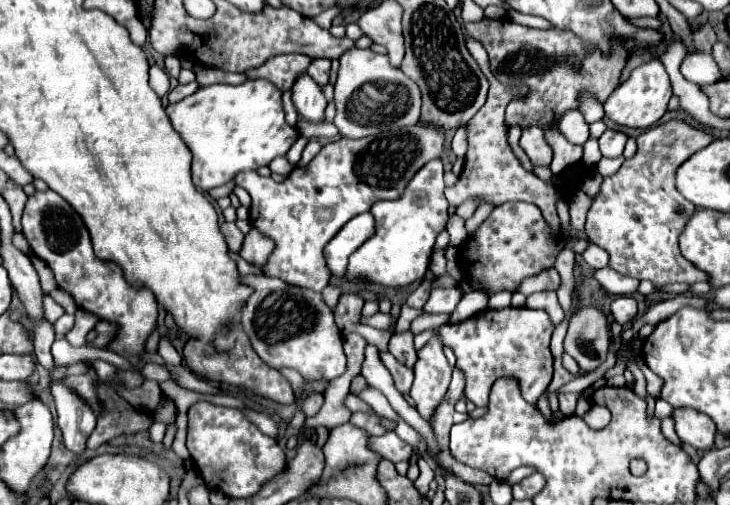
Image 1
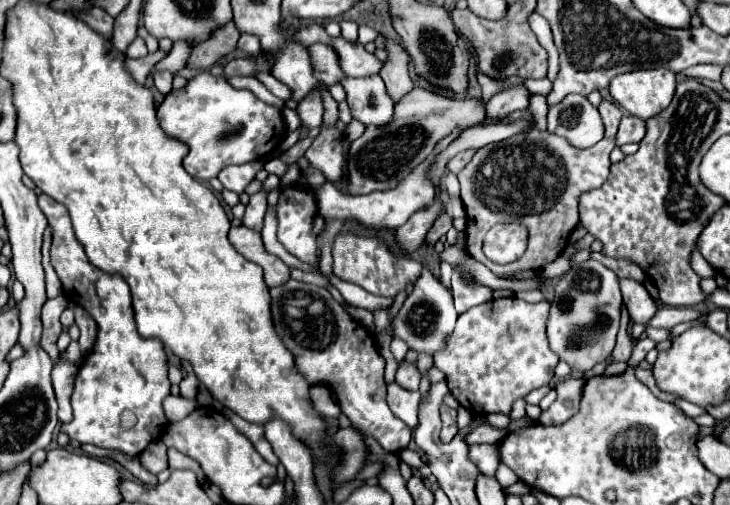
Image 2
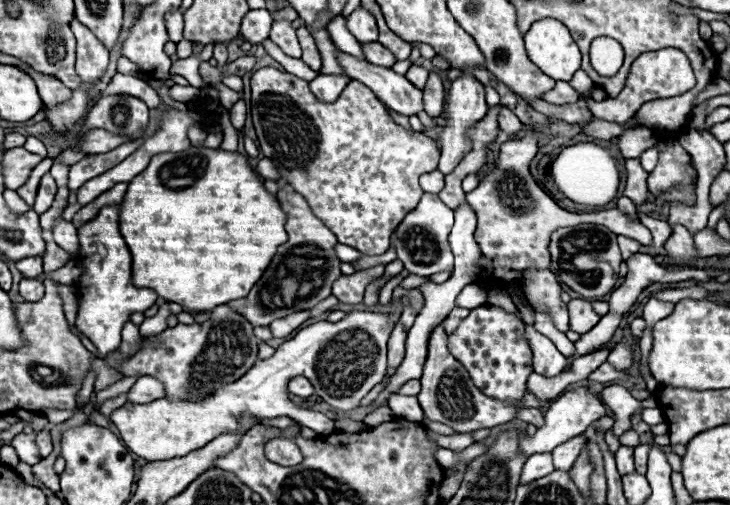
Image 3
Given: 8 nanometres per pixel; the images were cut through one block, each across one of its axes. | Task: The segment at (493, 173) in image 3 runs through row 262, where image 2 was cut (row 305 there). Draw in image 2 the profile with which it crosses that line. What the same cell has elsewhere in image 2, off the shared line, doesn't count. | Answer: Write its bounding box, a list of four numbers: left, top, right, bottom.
[434,298,560,414]

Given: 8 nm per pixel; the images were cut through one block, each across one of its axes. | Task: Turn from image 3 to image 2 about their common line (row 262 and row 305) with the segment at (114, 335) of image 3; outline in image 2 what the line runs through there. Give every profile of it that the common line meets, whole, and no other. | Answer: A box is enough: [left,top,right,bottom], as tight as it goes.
[38,194,170,456]

